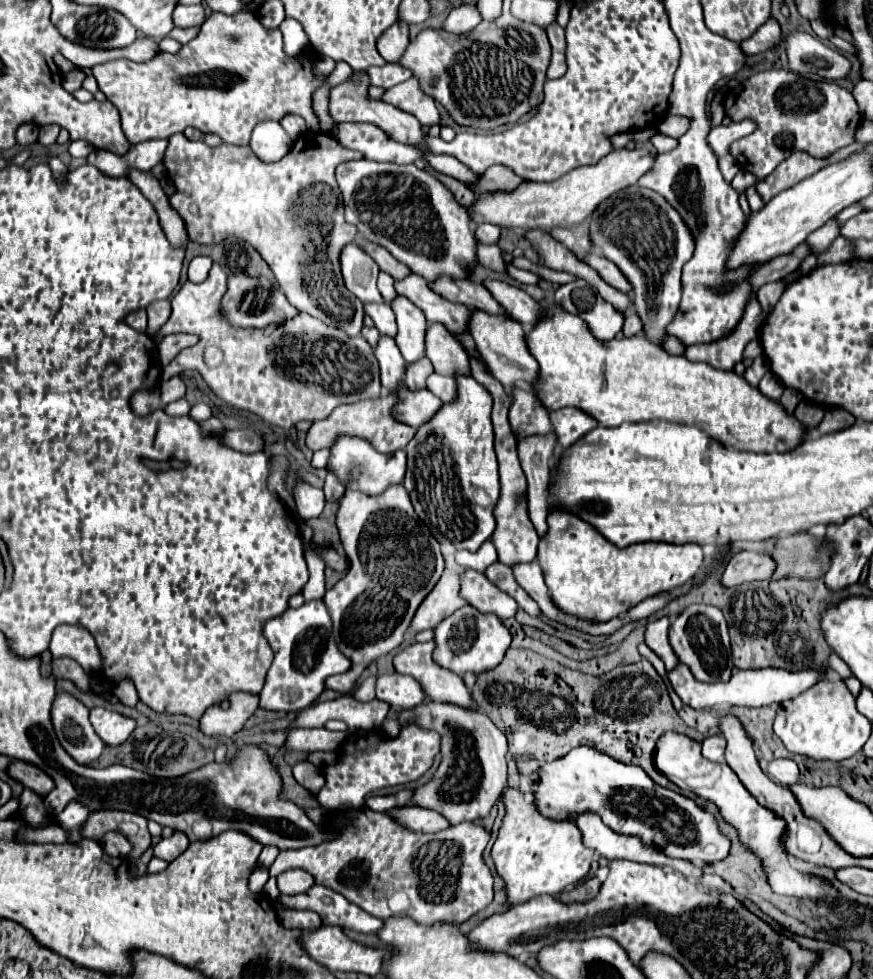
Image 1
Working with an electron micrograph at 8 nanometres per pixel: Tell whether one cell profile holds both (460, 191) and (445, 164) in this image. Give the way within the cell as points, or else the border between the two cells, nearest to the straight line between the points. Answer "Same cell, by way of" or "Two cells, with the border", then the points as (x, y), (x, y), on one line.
Two cells, with the border (427, 163), (437, 172), (452, 176), (468, 185)

